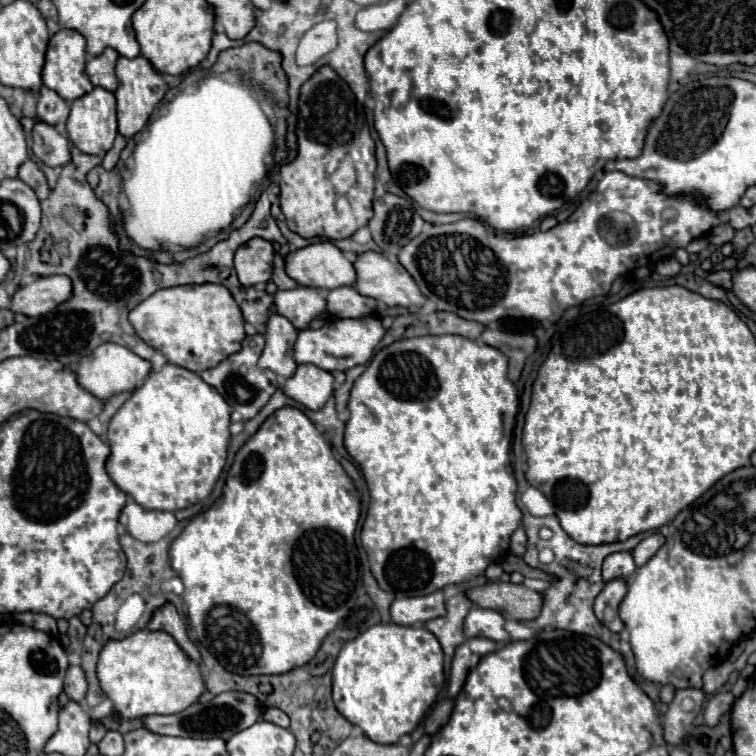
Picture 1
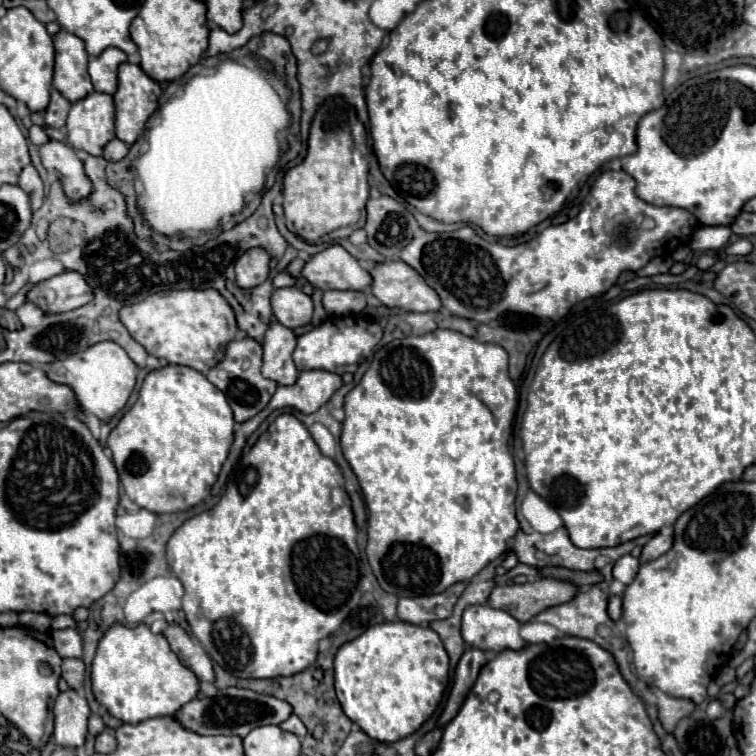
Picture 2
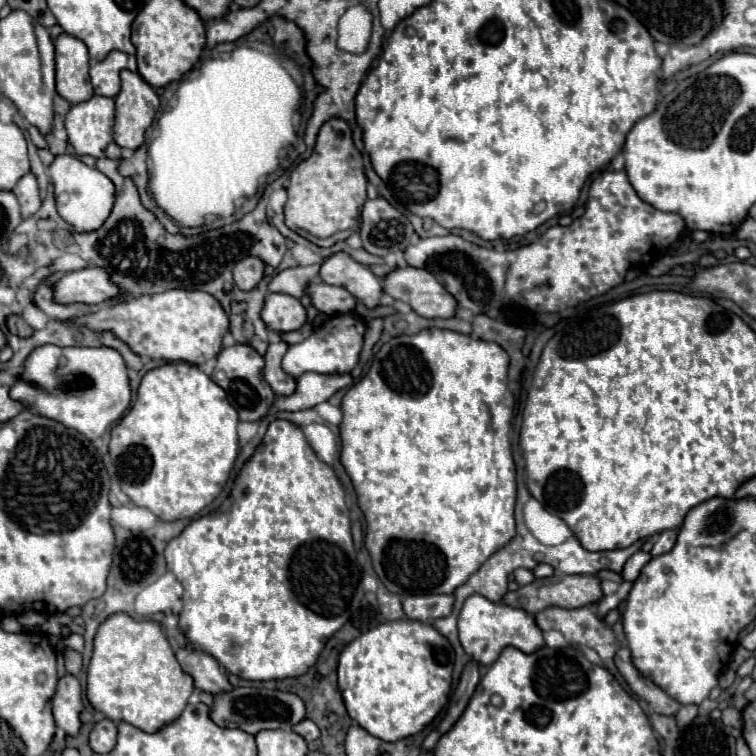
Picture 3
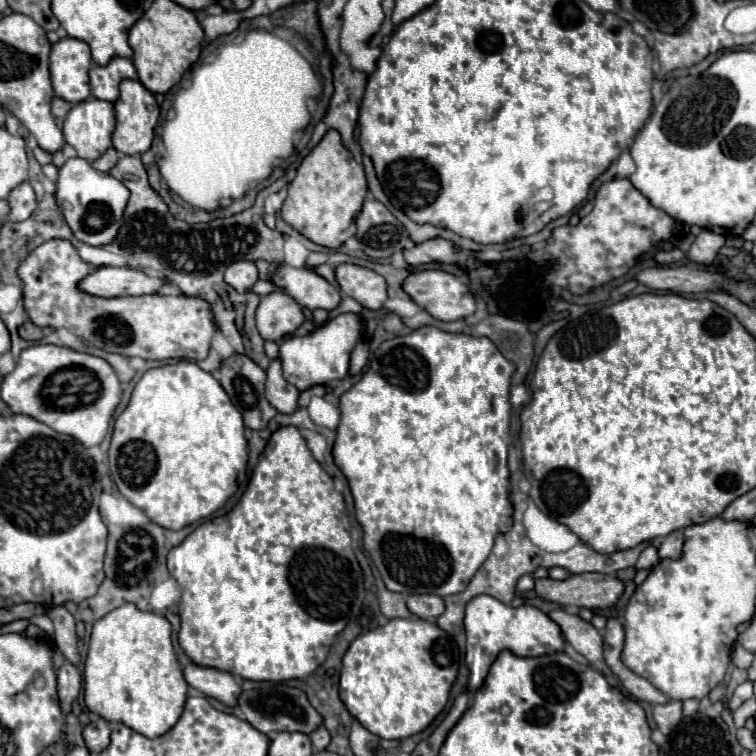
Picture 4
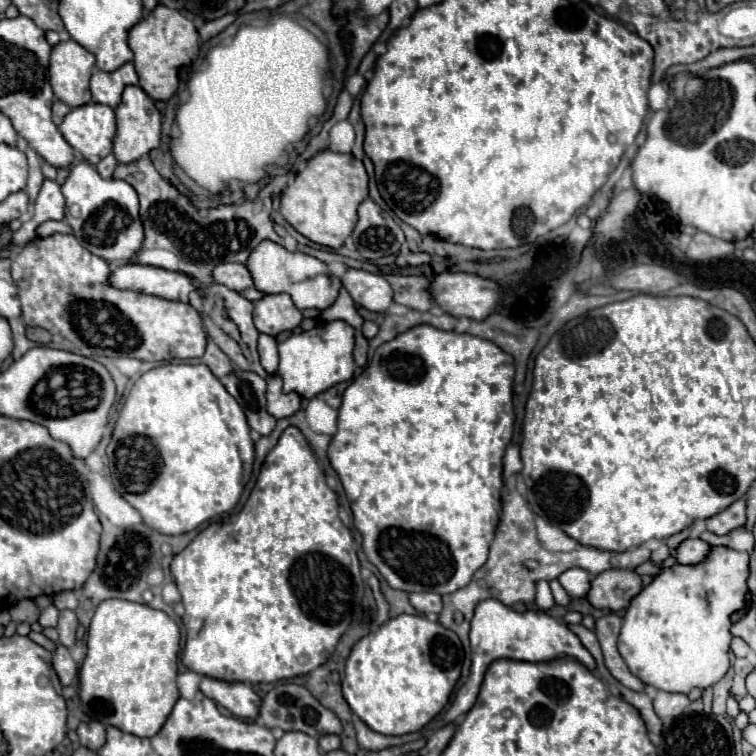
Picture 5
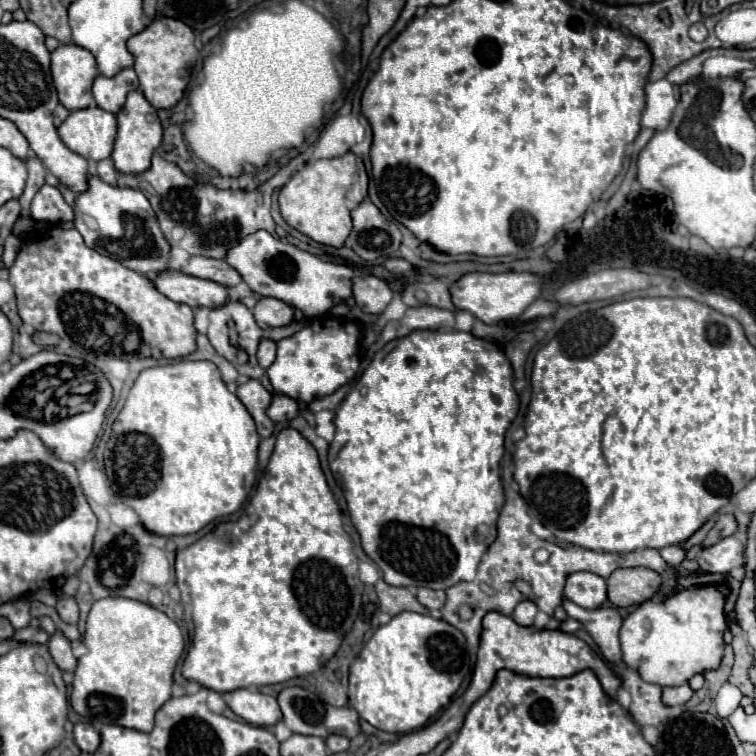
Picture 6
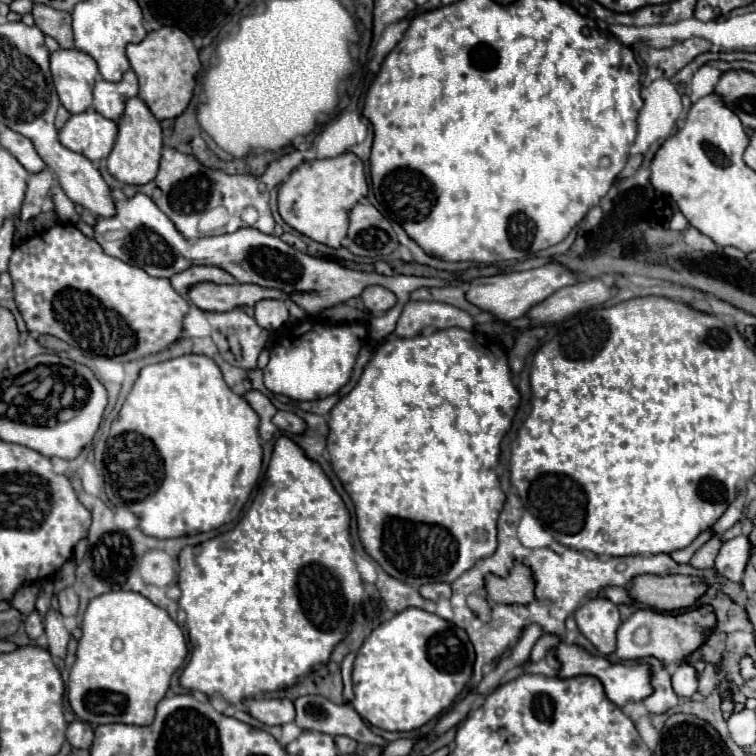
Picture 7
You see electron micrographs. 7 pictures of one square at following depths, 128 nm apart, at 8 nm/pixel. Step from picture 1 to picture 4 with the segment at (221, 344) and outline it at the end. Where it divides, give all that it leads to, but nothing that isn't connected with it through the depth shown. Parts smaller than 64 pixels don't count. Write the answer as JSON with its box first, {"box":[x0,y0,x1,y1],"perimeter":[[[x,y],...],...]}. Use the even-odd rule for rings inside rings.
{"box":[18,238,216,360],"perimeter":[[[52,238],[38,248],[34,248],[18,266],[18,278],[22,280],[24,292],[24,310],[28,318],[40,328],[66,328],[86,344],[96,346],[104,352],[114,352],[122,356],[140,356],[144,360],[168,360],[168,358],[186,358],[186,360],[204,360],[210,350],[210,340],[214,336],[216,324],[212,320],[212,310],[208,302],[196,296],[145,294],[140,296],[118,296],[118,298],[98,298],[80,290],[80,280],[84,280],[96,268],[84,262],[70,240]]]}

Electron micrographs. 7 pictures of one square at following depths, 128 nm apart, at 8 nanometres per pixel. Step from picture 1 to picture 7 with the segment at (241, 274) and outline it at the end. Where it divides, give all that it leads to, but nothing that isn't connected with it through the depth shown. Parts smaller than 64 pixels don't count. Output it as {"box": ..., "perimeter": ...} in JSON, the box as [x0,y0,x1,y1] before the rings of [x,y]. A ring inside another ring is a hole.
{"box":[172,266,236,298],"perimeter":[[[192,266],[176,276],[172,276],[172,286],[174,290],[186,298],[188,290],[200,282],[214,282],[214,284],[236,284],[228,272],[220,268],[208,268],[208,266]]]}

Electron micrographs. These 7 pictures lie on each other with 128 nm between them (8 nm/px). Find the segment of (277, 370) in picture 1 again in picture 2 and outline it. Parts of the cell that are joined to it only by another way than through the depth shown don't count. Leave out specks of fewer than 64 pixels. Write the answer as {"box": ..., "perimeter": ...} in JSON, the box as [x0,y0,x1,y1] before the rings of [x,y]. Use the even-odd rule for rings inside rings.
{"box":[262,324,298,386],"perimeter":[[[272,324],[264,338],[264,364],[262,374],[280,386],[290,386],[298,378],[298,370],[292,364],[292,352],[296,348],[296,334],[282,324]]]}

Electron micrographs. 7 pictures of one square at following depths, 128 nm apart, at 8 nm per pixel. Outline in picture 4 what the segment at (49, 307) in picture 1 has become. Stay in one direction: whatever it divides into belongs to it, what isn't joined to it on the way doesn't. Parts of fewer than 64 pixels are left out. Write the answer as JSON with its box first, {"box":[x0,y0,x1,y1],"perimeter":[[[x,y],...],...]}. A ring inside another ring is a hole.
{"box":[80,268,168,298],"perimeter":[[[96,268],[94,274],[88,274],[80,288],[84,292],[112,298],[112,296],[130,296],[130,294],[158,294],[168,284],[166,278],[160,276],[148,276],[144,270],[132,270],[132,268]]]}

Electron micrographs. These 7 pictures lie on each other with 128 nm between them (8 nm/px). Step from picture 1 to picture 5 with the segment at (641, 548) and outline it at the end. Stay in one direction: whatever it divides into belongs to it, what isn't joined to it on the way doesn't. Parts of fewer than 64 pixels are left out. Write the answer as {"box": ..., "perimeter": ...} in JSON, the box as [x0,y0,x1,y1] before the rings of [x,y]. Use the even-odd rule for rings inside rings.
{"box":[672,538,712,566],"perimeter":[[[688,538],[686,542],[682,542],[682,546],[678,550],[672,552],[672,556],[676,556],[680,564],[694,566],[694,564],[704,562],[710,552],[712,552],[712,544],[702,542],[698,538]]]}

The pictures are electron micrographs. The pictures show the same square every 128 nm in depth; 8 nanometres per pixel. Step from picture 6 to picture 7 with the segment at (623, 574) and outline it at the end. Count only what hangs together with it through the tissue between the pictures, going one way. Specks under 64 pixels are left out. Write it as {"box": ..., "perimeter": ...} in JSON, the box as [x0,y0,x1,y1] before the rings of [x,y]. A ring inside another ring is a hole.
{"box":[630,576,708,612],"perimeter":[[[638,576],[630,584],[630,596],[660,612],[680,612],[692,608],[708,588],[696,576]]]}

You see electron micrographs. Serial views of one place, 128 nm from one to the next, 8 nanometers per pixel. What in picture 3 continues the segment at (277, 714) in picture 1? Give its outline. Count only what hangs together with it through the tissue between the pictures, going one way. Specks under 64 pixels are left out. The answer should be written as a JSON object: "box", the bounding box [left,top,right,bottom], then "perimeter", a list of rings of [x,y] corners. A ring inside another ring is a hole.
{"box":[292,720,320,742],"perimeter":[[[304,720],[304,724],[298,724],[296,728],[292,728],[296,734],[304,736],[306,742],[314,742],[320,738],[320,728],[312,722],[312,720]]]}

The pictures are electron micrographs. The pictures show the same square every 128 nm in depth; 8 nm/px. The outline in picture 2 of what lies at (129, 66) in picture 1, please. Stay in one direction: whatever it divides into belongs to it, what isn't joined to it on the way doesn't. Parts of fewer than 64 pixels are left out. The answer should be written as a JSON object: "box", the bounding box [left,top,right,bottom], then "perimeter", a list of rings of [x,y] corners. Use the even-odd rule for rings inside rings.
{"box":[114,64,162,146],"perimeter":[[[120,64],[118,90],[114,94],[116,138],[126,142],[128,146],[134,144],[142,134],[146,120],[156,110],[160,94],[162,90],[158,82],[146,76],[138,64]]]}

